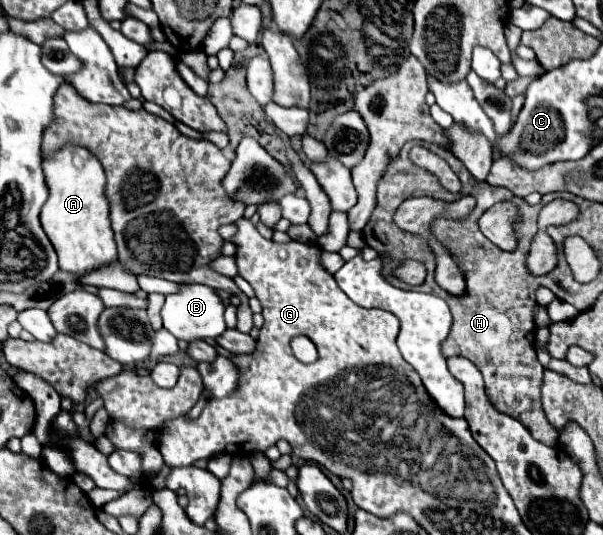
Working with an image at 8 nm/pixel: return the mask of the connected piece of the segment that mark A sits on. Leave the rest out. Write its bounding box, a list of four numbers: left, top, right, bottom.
[41,144,117,274]

